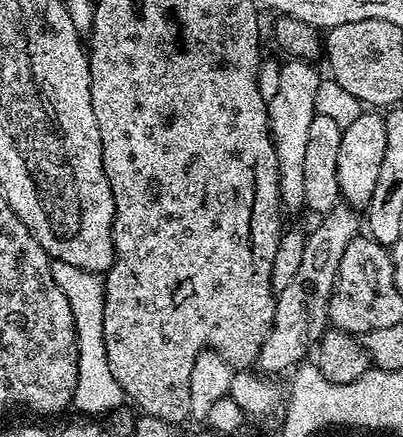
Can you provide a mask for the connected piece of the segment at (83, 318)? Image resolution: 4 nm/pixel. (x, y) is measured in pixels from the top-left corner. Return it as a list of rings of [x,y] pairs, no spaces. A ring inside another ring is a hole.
[[[53,261],[52,275],[70,300],[70,312],[74,314],[76,325],[76,344],[78,350],[78,384],[74,388],[72,406],[80,409],[84,416],[104,414],[107,410],[116,410],[125,403],[124,389],[114,380],[110,364],[106,360],[106,348],[102,336],[102,316],[104,315],[104,280],[94,272],[74,268],[74,264]]]

